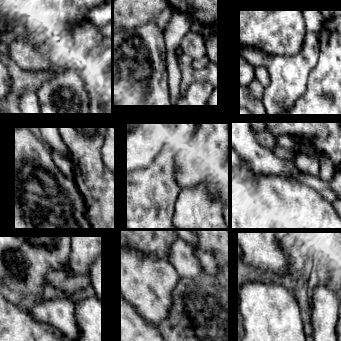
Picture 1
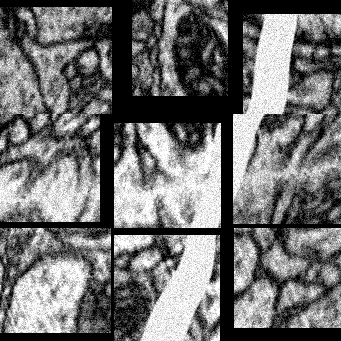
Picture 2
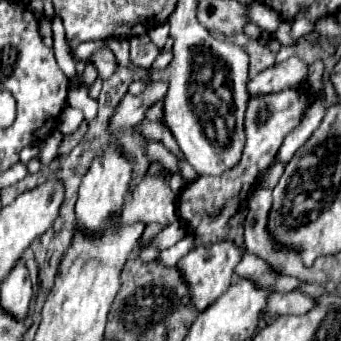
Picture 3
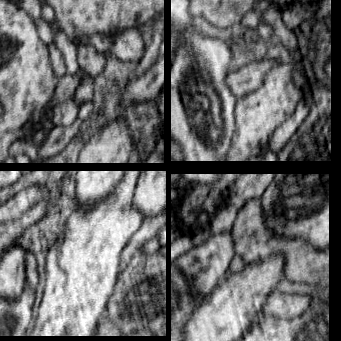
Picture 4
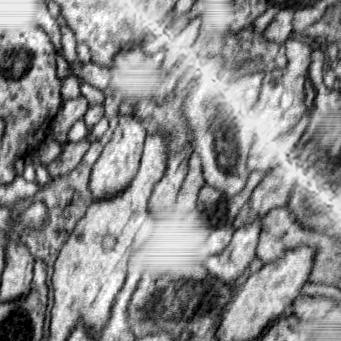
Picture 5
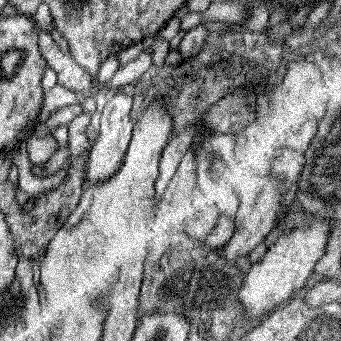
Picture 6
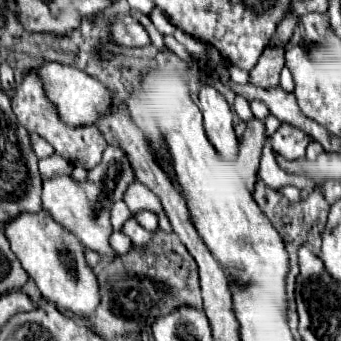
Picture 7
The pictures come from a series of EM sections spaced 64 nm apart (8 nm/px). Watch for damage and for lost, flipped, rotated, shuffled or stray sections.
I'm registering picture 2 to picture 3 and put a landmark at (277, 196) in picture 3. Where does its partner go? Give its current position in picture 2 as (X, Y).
(301, 191)

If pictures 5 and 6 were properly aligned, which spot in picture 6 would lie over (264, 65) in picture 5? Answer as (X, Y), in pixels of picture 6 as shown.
(263, 76)

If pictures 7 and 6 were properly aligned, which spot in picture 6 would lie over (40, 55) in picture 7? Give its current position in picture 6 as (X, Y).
(293, 61)

